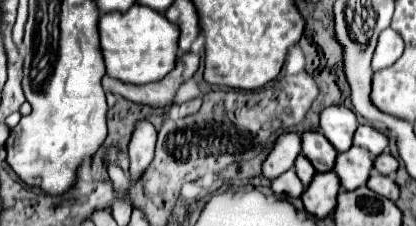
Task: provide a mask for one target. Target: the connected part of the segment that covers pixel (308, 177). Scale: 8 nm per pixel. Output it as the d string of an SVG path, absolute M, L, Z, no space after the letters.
M299 156L297 158L297 162L295 162L295 170L297 170L297 174L301 176L301 180L303 180L303 184L305 186L309 186L311 184L311 180L313 180L313 176L315 176L315 168L313 168L313 164L311 164L311 160L307 160L307 156Z

